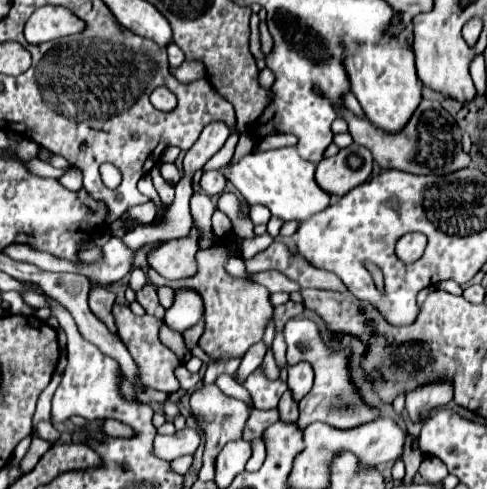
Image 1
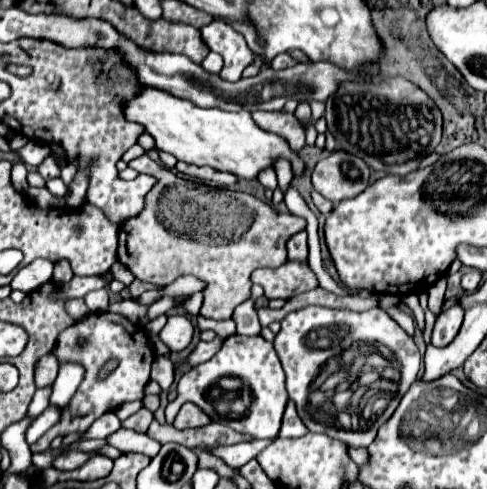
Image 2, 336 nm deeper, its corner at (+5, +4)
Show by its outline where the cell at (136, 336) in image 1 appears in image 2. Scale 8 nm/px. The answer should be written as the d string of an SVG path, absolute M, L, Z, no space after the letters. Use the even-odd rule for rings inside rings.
M110 312L88 314L86 318L78 320L74 326L66 328L58 336L54 354L58 356L58 362L80 362L86 368L86 376L84 376L78 392L70 400L70 404L62 410L60 422L52 430L48 430L42 440L32 444L32 452L46 450L48 444L58 434L66 436L66 434L76 432L76 430L84 432L104 412L112 412L112 410L116 410L118 406L122 406L126 402L140 400L144 396L144 386L150 380L152 362L156 358L154 350L150 348L146 332L140 326L132 324L128 318L124 318L122 314L110 314ZM80 340L84 340L84 342L80 342ZM110 360L116 360L118 366L106 378L100 380L98 378L100 370Z

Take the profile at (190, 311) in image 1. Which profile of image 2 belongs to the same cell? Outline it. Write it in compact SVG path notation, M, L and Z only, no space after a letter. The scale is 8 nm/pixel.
M172 314L168 316L166 326L160 332L160 340L172 350L184 350L192 340L192 322L184 314Z

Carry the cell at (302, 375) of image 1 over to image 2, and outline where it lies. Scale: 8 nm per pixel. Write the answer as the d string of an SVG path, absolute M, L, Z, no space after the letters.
M288 400L286 410L284 410L284 418L282 418L282 428L280 428L280 438L300 438L302 434L306 434L306 426L302 424L302 420L296 414L296 406L292 400Z

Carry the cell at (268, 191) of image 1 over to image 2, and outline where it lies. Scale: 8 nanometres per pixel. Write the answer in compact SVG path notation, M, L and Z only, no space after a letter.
M144 86L140 96L126 102L124 114L132 122L146 126L146 132L154 136L158 150L170 152L178 160L188 164L212 166L216 170L230 172L240 180L256 180L262 170L274 166L276 158L290 160L296 178L300 178L306 168L298 152L294 152L282 136L262 130L248 112L224 112L218 108L200 108L190 100L172 96L166 90Z

